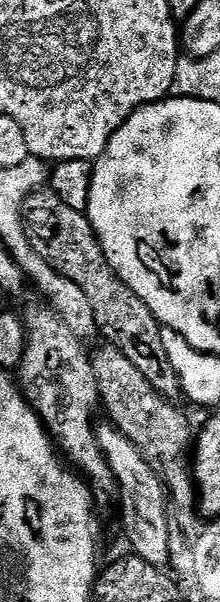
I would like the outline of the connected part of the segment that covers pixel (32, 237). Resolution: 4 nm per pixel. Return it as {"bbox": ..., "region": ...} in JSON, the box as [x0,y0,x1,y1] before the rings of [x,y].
{"bbox":[24,189,181,401],"region":[[[41,189],[24,202],[24,232],[38,257],[42,257],[62,277],[74,281],[74,285],[78,285],[78,289],[86,293],[86,301],[90,301],[90,309],[94,309],[97,328],[108,334],[107,342],[126,353],[126,357],[130,357],[130,361],[138,365],[138,373],[142,373],[142,377],[146,377],[146,381],[150,381],[150,385],[154,385],[160,395],[171,401],[175,400],[181,394],[180,381],[171,368],[170,358],[162,345],[162,324],[154,317],[152,310],[116,276],[115,269],[104,256],[100,238],[96,236],[87,214],[78,209],[70,209],[51,189]]]}

